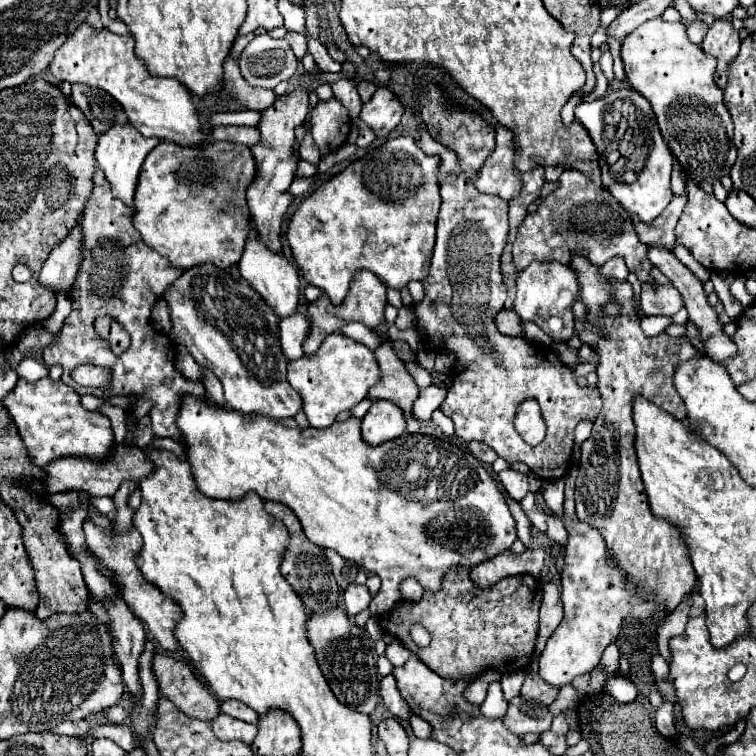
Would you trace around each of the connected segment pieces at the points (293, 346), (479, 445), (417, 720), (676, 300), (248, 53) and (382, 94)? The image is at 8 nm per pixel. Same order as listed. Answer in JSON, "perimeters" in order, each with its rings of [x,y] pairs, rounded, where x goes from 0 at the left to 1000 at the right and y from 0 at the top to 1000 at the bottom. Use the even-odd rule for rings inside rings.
{"perimeters":[[[[393,413],[382,421],[374,421],[372,429],[372,463],[377,468],[380,476],[393,476],[401,471],[401,463],[398,463],[398,452],[401,447],[406,444],[406,437],[409,437],[409,423]]],[[[620,585],[620,595],[623,595],[623,601],[628,601],[631,608],[636,608],[642,614],[652,614],[657,606],[657,601],[639,585]]],[[[545,944],[541,952],[542,960],[545,963],[546,971],[557,978],[567,978],[570,974],[569,959],[560,952],[557,948]]],[[[848,376],[848,410],[853,418],[890,418],[903,407],[903,392],[893,378],[874,378],[869,381],[858,376]]],[[[340,48],[335,50],[327,63],[321,66],[319,77],[316,77],[316,87],[319,87],[319,98],[321,103],[332,111],[332,114],[343,114],[343,116],[364,116],[369,108],[382,106],[390,95],[393,95],[393,77],[385,66],[385,61],[380,58],[377,50],[364,53],[358,48]]],[[[501,114],[493,130],[480,138],[475,156],[496,175],[499,183],[512,183],[515,175],[530,161],[533,140],[522,124],[517,124],[509,114]]]]}

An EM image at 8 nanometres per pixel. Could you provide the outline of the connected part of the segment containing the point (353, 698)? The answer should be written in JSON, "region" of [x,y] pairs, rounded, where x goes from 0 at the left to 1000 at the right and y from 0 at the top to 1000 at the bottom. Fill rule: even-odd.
{"region":[[[454,804],[435,807],[430,812],[409,812],[406,823],[406,839],[409,849],[419,862],[425,886],[430,897],[435,899],[435,907],[446,926],[456,934],[464,934],[467,939],[475,939],[480,944],[496,942],[501,931],[501,889],[499,889],[499,865],[496,865],[496,849],[470,828],[467,820],[462,820],[459,810]]]}

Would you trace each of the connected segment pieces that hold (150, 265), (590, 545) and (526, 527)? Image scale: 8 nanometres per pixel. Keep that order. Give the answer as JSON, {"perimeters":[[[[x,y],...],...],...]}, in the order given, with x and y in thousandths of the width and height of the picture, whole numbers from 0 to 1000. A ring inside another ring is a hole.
{"perimeters":[[[[128,225],[123,230],[123,254],[120,254],[120,262],[115,265],[115,272],[112,272],[112,280],[110,280],[110,291],[107,291],[112,320],[110,320],[110,347],[107,347],[107,354],[102,360],[102,370],[94,378],[97,410],[86,421],[86,429],[83,429],[83,437],[81,437],[75,452],[57,463],[57,476],[62,479],[62,484],[81,484],[83,487],[81,503],[89,511],[99,513],[102,521],[126,521],[126,524],[149,524],[149,521],[173,524],[176,521],[176,524],[200,529],[202,540],[197,545],[197,553],[200,553],[200,561],[202,561],[202,577],[208,577],[208,579],[229,579],[229,582],[245,585],[239,569],[231,561],[234,548],[237,548],[237,537],[239,537],[239,526],[245,521],[253,521],[253,524],[258,524],[263,529],[271,529],[271,513],[266,511],[266,505],[245,500],[231,487],[231,481],[229,481],[229,474],[231,474],[229,452],[224,450],[221,442],[208,439],[200,431],[200,426],[197,426],[200,405],[210,397],[210,393],[214,393],[216,386],[226,378],[226,373],[231,373],[242,362],[242,357],[237,357],[231,352],[224,352],[221,344],[213,336],[208,336],[205,331],[200,331],[189,320],[187,310],[179,304],[179,299],[173,294],[173,286],[176,286],[176,278],[147,259],[144,241],[139,238],[136,228]],[[128,418],[147,418],[147,421],[152,421],[163,431],[163,437],[171,439],[173,458],[160,471],[152,471],[142,460],[142,452],[134,452],[134,447],[126,442],[123,429],[126,429]],[[104,481],[126,481],[126,484],[144,487],[147,489],[144,511],[142,513],[112,513],[112,511],[99,508],[97,500],[94,500],[94,489],[99,484],[104,484]]],[[[745,635],[721,638],[718,643],[721,643],[718,651],[721,667],[747,693],[753,704],[753,717],[747,725],[747,746],[742,754],[742,770],[745,770],[742,794],[747,815],[739,831],[724,847],[724,854],[713,868],[713,894],[729,907],[742,910],[753,905],[761,894],[776,892],[792,878],[798,860],[819,844],[827,823],[837,820],[843,825],[851,825],[872,812],[882,817],[885,810],[869,796],[858,794],[856,788],[843,788],[840,775],[835,775],[835,770],[829,770],[829,765],[824,765],[819,754],[808,754],[808,749],[803,749],[803,720],[798,717],[792,701],[787,701],[779,693],[753,688],[747,683]]],[[[657,642],[661,651],[668,659],[668,663],[672,668],[675,677],[677,679],[681,689],[683,689],[683,700],[684,700],[684,710],[685,713],[694,721],[696,726],[700,726],[700,721],[702,720],[702,708],[701,708],[701,690],[689,673],[687,665],[679,661],[672,652],[668,649],[665,642]]]]}

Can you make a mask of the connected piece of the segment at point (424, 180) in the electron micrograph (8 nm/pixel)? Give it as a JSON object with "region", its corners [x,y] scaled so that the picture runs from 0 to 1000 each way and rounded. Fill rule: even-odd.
{"region":[[[528,180],[512,185],[504,196],[483,204],[462,217],[451,230],[427,241],[411,259],[406,259],[396,278],[385,286],[380,317],[388,331],[388,341],[396,349],[403,370],[425,381],[435,397],[448,405],[475,357],[493,360],[509,378],[530,384],[544,370],[565,368],[573,325],[578,283],[583,272],[581,259],[581,206],[565,206],[549,190],[544,180]]]}

